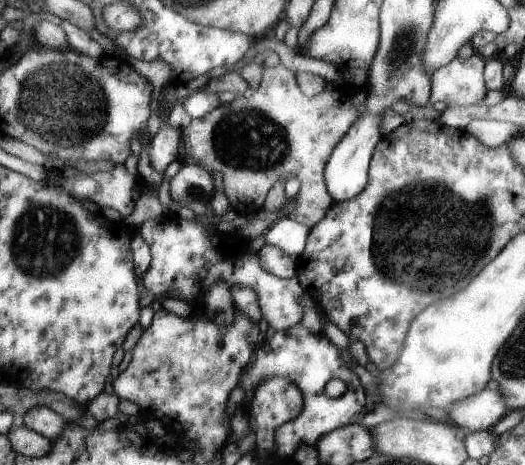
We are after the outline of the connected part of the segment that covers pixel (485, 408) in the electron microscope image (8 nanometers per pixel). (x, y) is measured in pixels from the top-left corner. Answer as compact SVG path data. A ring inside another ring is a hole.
M483 389L477 394L473 393L470 397L458 400L454 406L449 405L448 420L451 424L463 427L468 432L477 433L479 431L489 431L499 420L506 416L509 409L506 407L506 401L499 390Z

